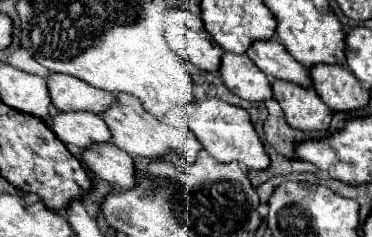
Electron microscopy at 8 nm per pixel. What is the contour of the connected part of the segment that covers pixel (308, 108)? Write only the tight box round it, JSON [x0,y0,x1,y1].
[272,81,332,131]

